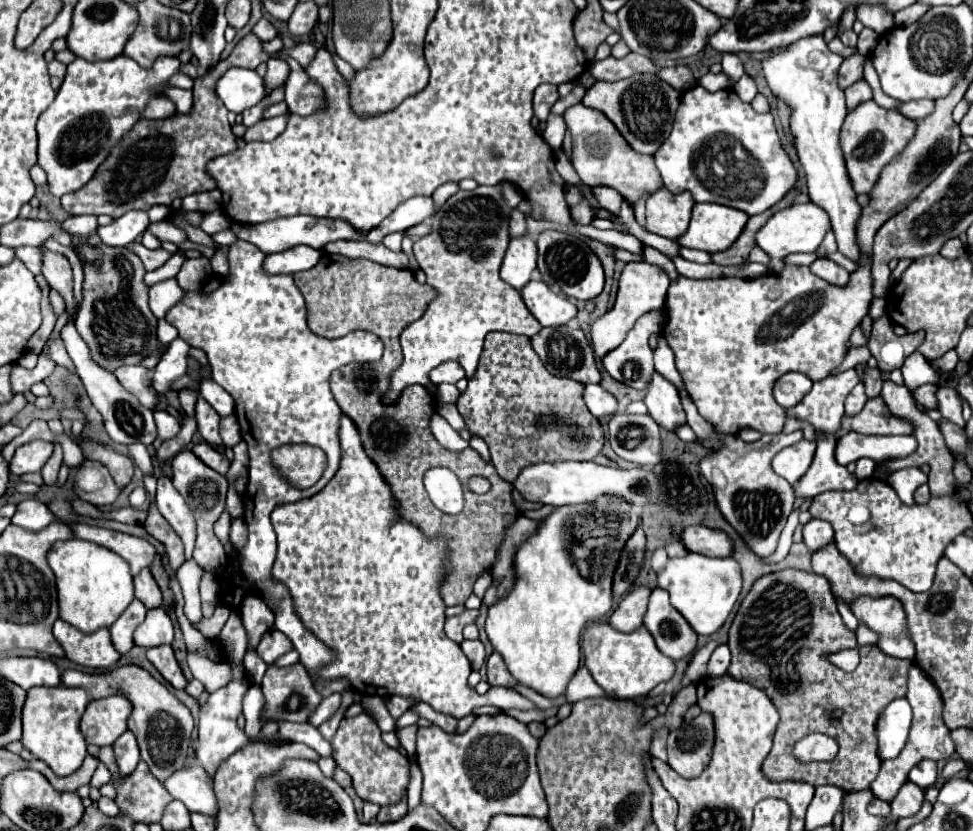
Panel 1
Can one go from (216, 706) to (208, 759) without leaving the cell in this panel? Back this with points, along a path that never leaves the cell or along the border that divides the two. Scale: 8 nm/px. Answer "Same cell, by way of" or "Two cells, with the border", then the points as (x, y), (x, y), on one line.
Same cell, by way of (211, 720), (214, 734)

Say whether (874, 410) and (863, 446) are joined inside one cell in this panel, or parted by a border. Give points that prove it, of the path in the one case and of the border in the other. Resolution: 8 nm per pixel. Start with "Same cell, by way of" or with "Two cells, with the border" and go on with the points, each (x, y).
Two cells, with the border (837, 440), (841, 439), (841, 437), (844, 437), (847, 433), (850, 432), (860, 433), (861, 435), (866, 436), (901, 436), (913, 434)

